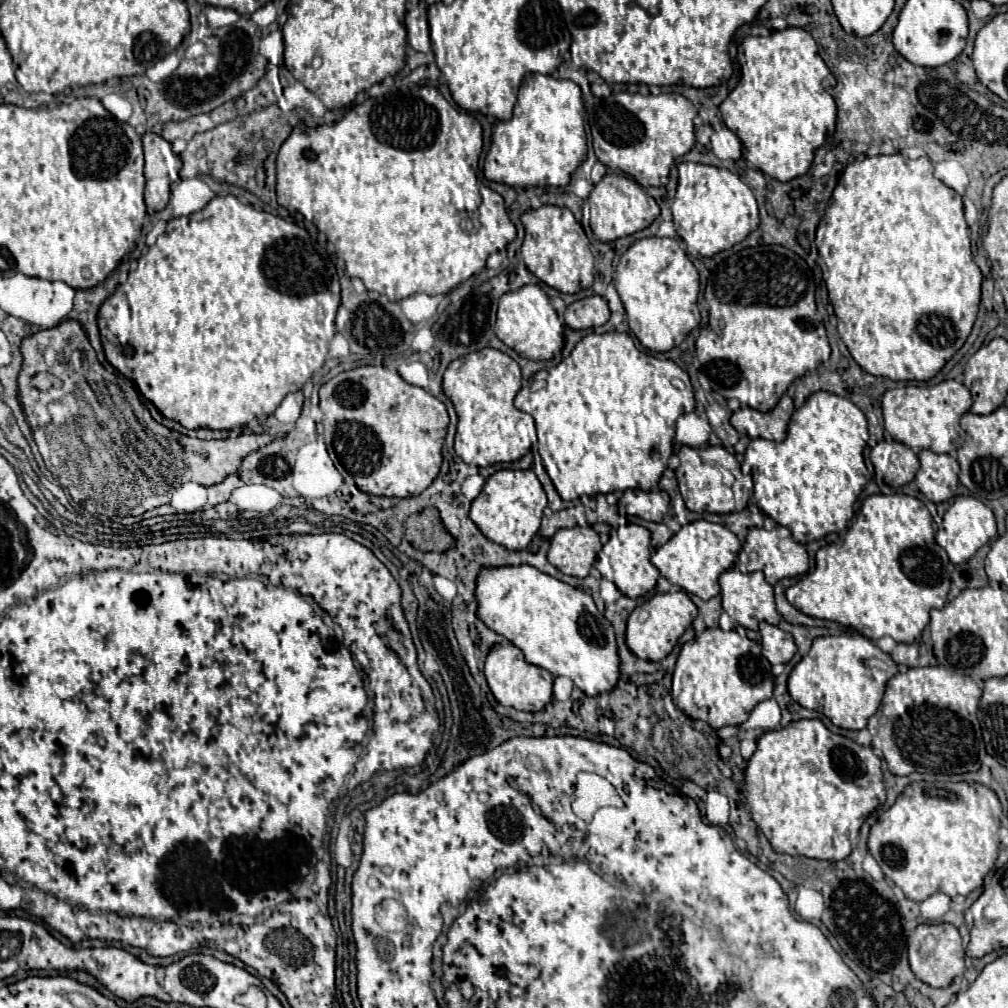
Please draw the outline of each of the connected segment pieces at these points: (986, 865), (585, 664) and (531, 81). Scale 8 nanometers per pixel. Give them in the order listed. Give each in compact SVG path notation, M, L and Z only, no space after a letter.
M913 782L903 794L897 796L897 802L883 812L883 816L871 826L867 846L871 856L883 868L883 874L895 882L901 892L915 902L929 898L935 892L943 892L947 896L967 896L975 888L983 884L985 874L995 866L999 852L999 820L1001 820L1001 804L997 794L983 784L967 784L967 782Z
M503 566L481 570L475 596L479 618L513 642L529 664L549 670L555 678L567 676L587 696L607 694L617 684L621 660L615 630L583 590L559 582L533 566Z
M525 74L511 120L497 122L493 144L485 156L487 180L507 186L567 186L571 174L585 160L585 128L581 90L571 80L545 74Z

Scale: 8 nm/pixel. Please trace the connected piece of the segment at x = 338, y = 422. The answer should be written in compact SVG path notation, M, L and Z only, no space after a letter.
M359 366L331 378L319 390L323 410L323 436L325 442L333 442L335 454L343 468L353 476L357 488L375 496L417 496L439 474L441 448L447 434L449 416L445 404L423 388L407 384L397 372L377 366Z

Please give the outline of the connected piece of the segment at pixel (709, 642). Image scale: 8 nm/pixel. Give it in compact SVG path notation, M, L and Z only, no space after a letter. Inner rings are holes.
M707 628L705 632L697 634L695 640L683 644L672 675L671 696L675 706L683 710L691 720L701 720L715 730L721 726L741 726L749 718L749 712L761 700L771 698L771 694L773 694L771 664L761 654L759 642L739 636L735 630L723 632L721 628Z

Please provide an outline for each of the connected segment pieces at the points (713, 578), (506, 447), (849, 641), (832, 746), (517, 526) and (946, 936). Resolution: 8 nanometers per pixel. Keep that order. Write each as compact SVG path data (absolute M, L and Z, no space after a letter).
M697 520L683 526L667 544L657 548L651 556L651 562L671 584L703 600L709 600L721 592L719 576L733 568L739 550L741 550L741 542L731 530L727 530L721 524Z
M495 348L453 360L443 376L443 392L453 402L459 416L455 434L455 452L467 464L487 468L499 462L515 462L525 456L535 438L535 422L529 414L513 406L513 398L521 388L521 370L517 362Z
M861 634L821 636L813 640L811 650L789 674L789 694L803 708L819 710L835 726L863 730L867 720L877 712L887 680L897 674L897 664Z
M799 720L781 730L763 732L757 750L745 768L745 807L775 852L817 860L843 860L851 854L865 818L885 802L881 760L871 748L863 748L825 728L821 720Z
M499 470L483 486L481 494L473 500L469 518L475 526L495 544L507 550L525 550L539 530L547 496L533 470Z
M941 922L941 924L921 924L915 928L915 932L909 936L909 964L913 974L929 984L931 988L945 988L953 982L953 978L963 976L965 972L965 948L959 936L959 930L953 924Z

